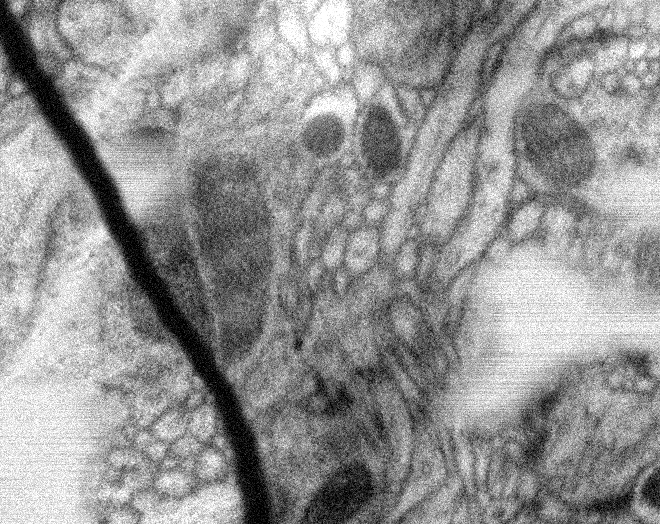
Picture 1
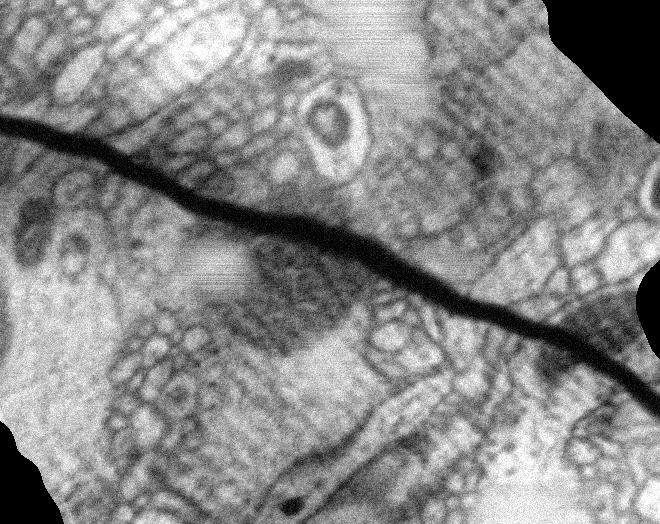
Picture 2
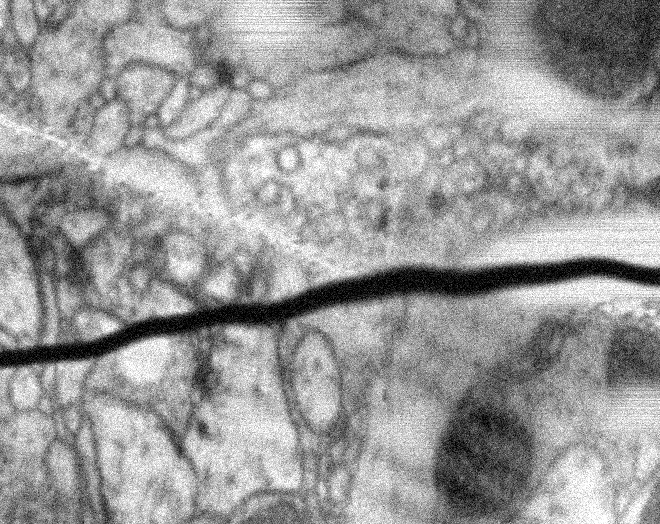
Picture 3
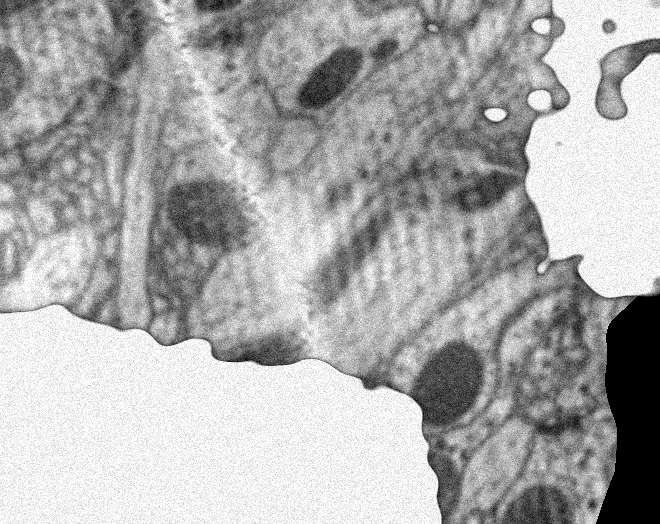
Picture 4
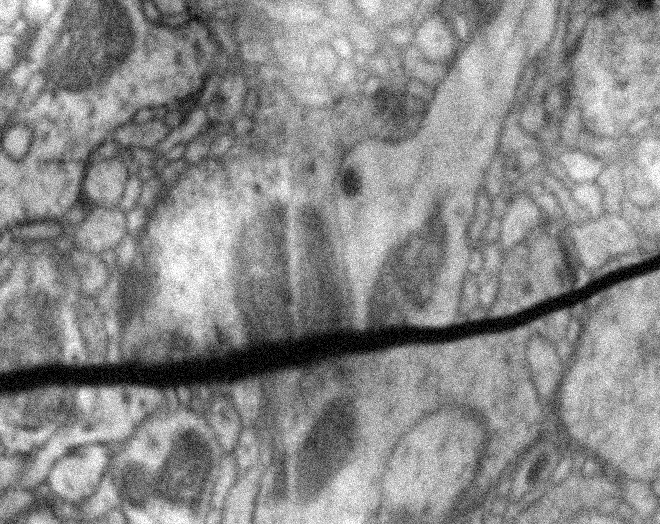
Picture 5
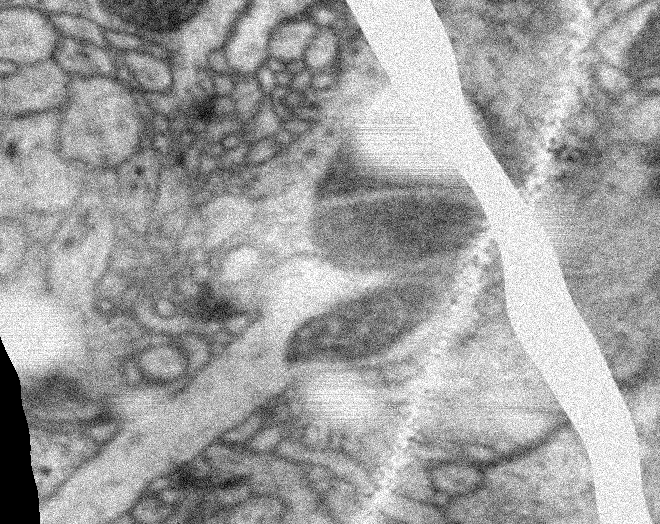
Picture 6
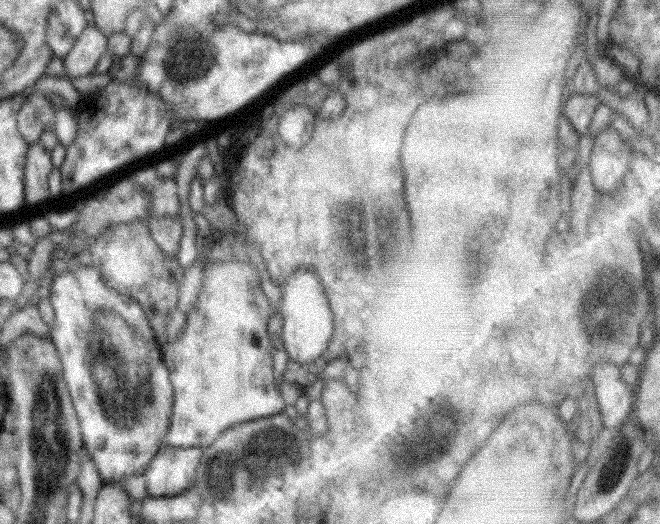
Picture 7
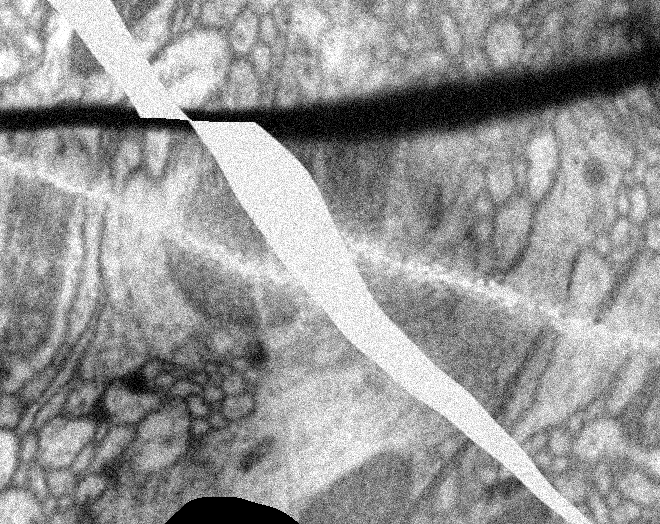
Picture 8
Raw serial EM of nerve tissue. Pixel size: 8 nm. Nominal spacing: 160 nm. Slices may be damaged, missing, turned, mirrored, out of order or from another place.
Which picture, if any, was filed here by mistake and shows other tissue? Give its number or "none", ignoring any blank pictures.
4

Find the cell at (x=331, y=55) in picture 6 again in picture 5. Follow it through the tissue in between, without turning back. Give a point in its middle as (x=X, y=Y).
(x=103, y=228)

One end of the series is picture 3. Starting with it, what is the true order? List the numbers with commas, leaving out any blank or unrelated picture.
3, 7, 5, 6, 8, 2, 1

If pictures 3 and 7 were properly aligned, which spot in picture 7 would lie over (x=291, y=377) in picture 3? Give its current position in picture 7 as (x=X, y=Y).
(x=283, y=316)

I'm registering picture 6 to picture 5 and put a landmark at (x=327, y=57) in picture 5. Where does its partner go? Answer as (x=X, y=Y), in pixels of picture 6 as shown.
(x=178, y=254)

